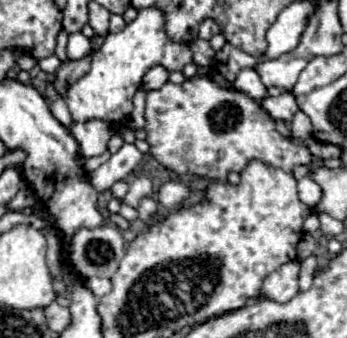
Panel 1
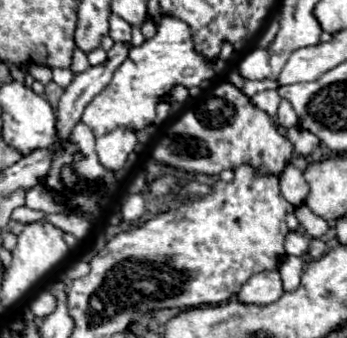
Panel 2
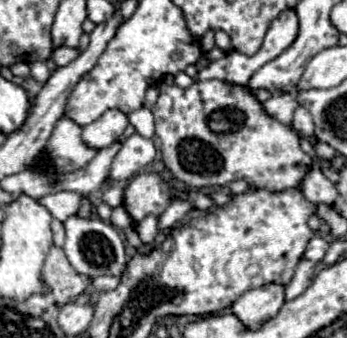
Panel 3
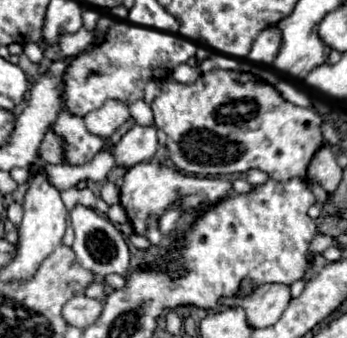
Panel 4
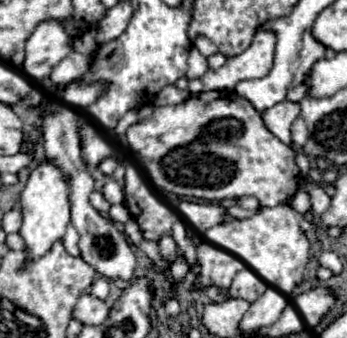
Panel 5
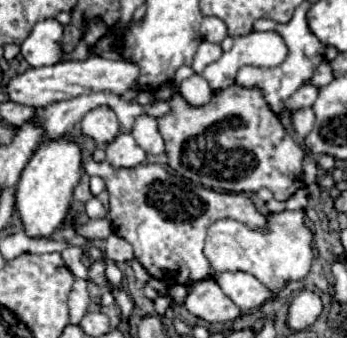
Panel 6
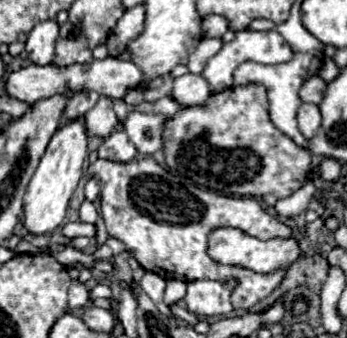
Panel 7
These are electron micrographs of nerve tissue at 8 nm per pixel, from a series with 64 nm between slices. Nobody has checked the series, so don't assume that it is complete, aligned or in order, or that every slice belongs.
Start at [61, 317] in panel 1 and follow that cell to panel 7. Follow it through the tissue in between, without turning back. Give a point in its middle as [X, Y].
[99, 319]

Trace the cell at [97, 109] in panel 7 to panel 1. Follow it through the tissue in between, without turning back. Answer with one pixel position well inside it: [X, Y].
[93, 137]

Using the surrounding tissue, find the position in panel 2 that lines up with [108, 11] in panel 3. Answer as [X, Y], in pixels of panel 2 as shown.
[127, 30]

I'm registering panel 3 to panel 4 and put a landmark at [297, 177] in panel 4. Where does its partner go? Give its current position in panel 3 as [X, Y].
[294, 192]

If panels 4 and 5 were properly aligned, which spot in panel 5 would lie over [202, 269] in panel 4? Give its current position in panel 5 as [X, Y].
[203, 266]

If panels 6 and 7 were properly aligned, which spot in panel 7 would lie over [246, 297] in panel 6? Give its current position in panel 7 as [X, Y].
[242, 295]

